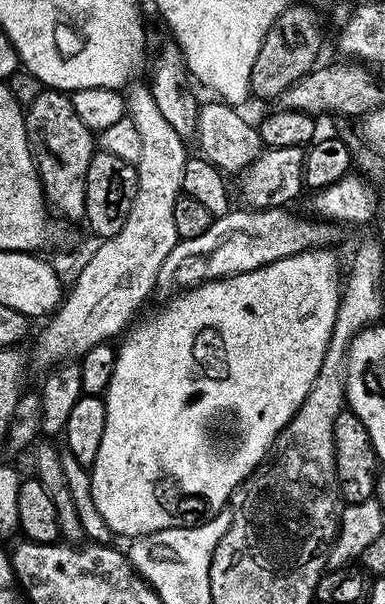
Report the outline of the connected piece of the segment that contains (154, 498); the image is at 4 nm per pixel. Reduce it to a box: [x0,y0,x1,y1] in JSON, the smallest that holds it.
[89,248,343,540]

